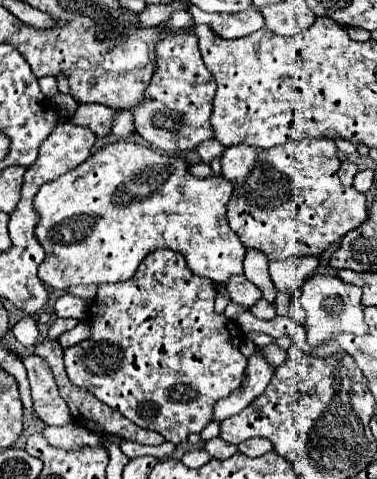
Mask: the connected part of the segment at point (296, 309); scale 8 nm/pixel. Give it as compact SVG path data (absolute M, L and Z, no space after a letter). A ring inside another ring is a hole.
M298 291L298 293L294 293L294 297L292 297L292 305L290 305L290 317L298 323L298 325L304 325L304 311L302 311L302 305L298 303L298 297L300 297L300 293L302 291Z

